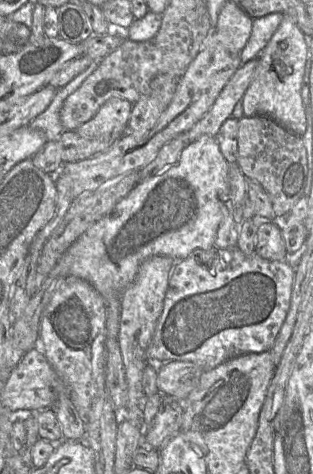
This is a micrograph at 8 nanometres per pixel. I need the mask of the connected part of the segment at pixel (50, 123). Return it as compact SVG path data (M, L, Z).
M93 59L86 70L77 75L66 86L57 89L57 92L47 109L33 119L29 126L42 131L47 141L58 140L65 131L60 121L60 111L65 99L75 92L81 84L98 68L103 59Z

